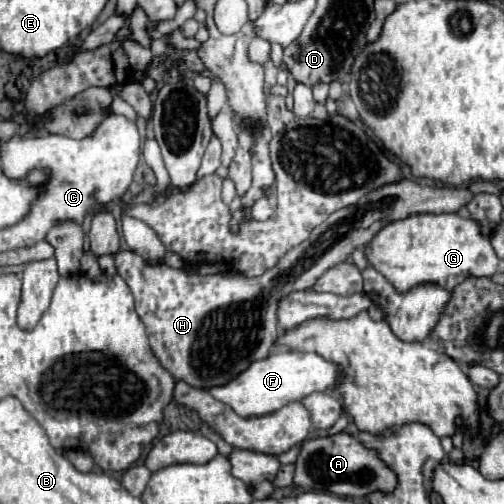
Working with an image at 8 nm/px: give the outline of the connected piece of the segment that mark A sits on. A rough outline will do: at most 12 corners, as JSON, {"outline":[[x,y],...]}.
{"outline":[[347,432],[307,438],[295,484],[391,492],[397,476]]}

